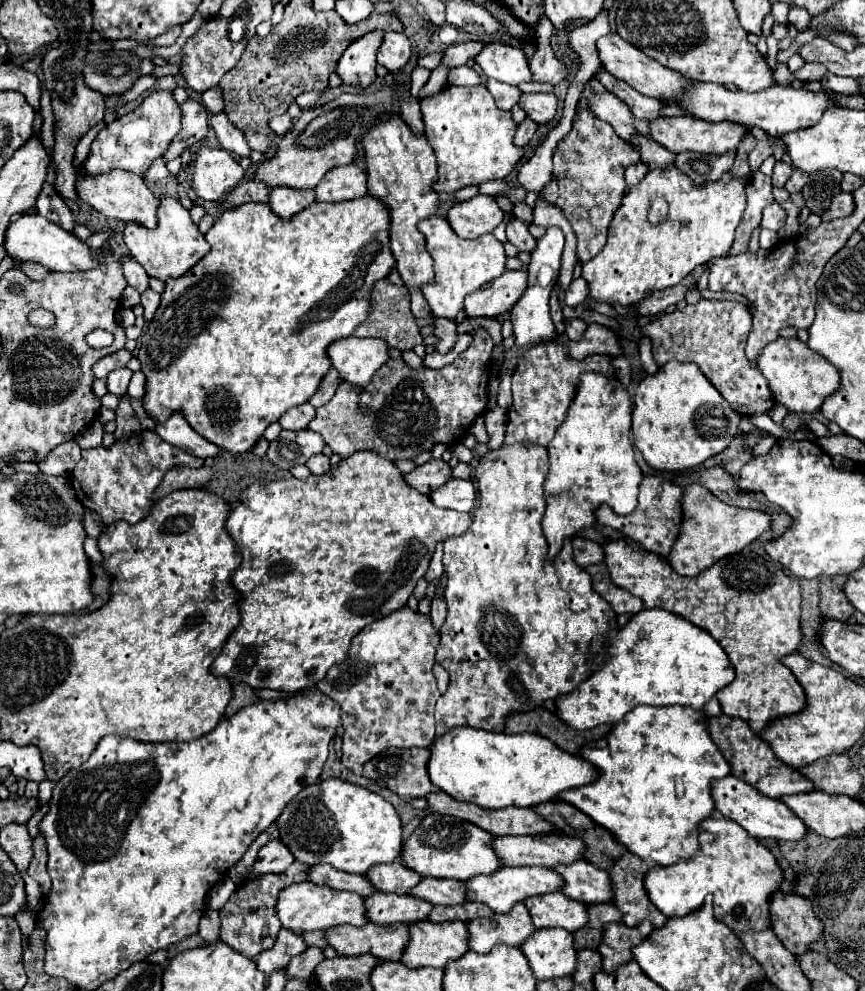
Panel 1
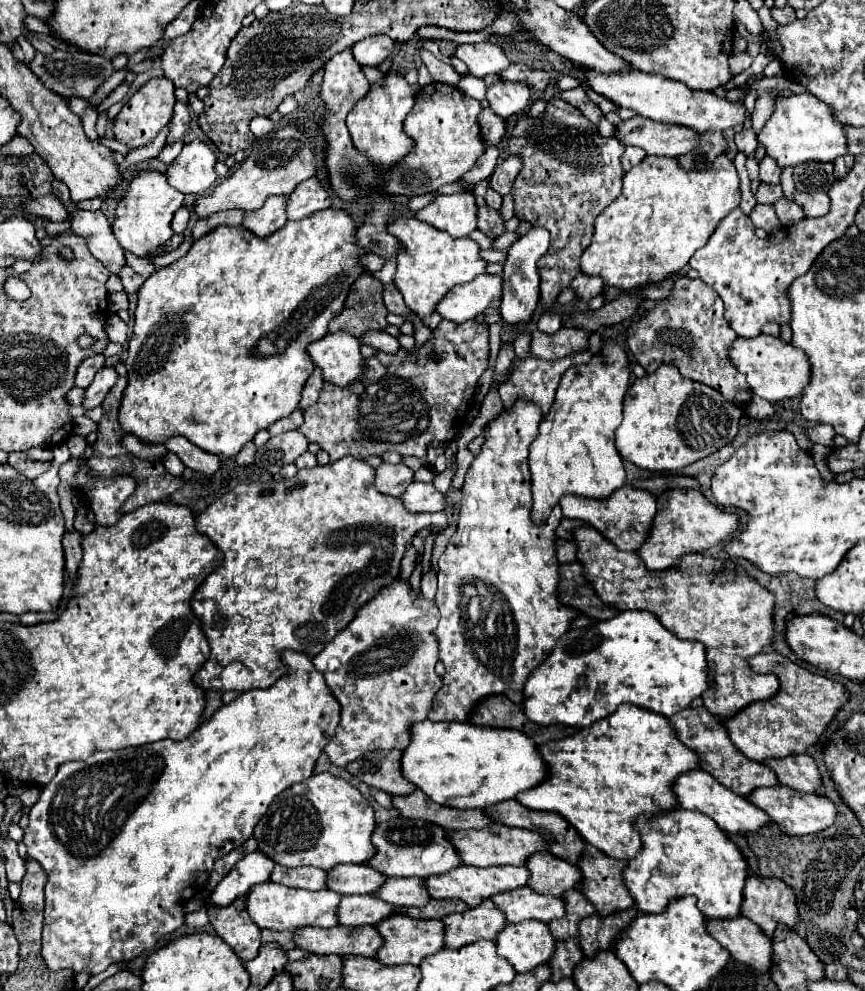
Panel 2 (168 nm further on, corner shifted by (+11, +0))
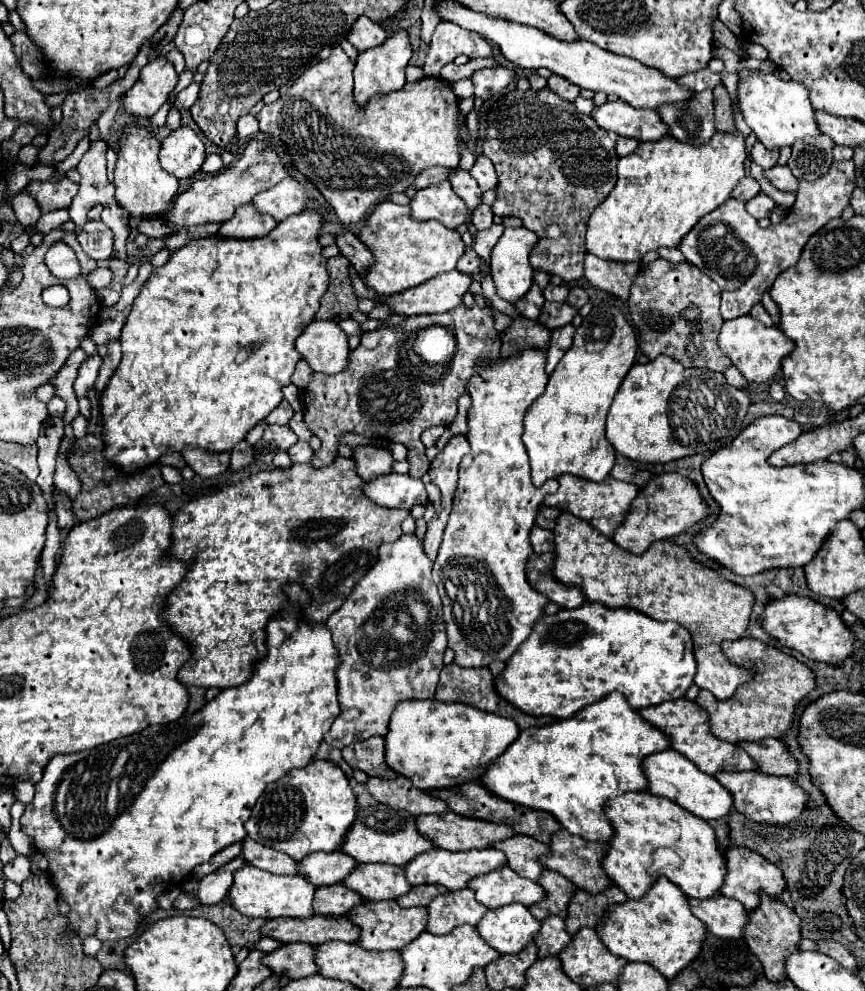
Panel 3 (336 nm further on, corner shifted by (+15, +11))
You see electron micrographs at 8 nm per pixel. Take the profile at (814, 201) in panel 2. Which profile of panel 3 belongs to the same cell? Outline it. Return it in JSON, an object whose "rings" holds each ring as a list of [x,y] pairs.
{"rings":[[[774,165],[772,169],[764,171],[764,177],[780,191],[796,191],[798,179],[792,175],[792,171],[786,165]]]}

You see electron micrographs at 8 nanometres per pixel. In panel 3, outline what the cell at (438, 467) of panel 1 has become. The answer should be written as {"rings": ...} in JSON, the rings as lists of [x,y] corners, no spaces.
{"rings":[[[364,445],[364,447],[354,447],[352,459],[356,463],[356,473],[364,481],[372,481],[384,473],[392,473],[392,455],[388,449],[374,447],[374,445]]]}

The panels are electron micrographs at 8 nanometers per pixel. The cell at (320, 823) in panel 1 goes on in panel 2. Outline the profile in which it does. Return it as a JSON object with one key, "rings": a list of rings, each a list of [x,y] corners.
{"rings":[[[328,772],[314,774],[308,780],[290,786],[274,798],[268,812],[254,828],[260,852],[272,858],[276,864],[316,866],[326,872],[338,864],[364,864],[376,848],[372,834],[376,828],[372,804],[346,780]]]}

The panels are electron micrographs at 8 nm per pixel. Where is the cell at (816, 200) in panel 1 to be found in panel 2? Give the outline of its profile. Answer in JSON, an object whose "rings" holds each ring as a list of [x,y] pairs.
{"rings":[[[812,162],[800,164],[794,168],[794,182],[798,192],[828,192],[834,184],[832,164],[830,162]]]}

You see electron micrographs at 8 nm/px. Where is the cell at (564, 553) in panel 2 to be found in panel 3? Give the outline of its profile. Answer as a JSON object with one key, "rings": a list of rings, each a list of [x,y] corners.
{"rings":[[[534,527],[534,529],[530,531],[530,543],[532,543],[534,553],[552,551],[552,549],[554,549],[554,533],[548,531],[548,529]]]}

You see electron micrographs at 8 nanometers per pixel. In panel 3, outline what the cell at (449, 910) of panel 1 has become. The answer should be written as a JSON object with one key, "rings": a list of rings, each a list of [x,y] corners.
{"rings":[[[418,885],[418,887],[412,887],[406,895],[398,897],[396,903],[400,907],[414,907],[414,905],[426,907],[428,901],[432,901],[440,893],[446,893],[446,889],[440,887],[440,885]]]}

